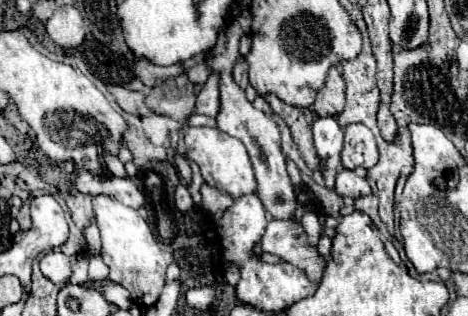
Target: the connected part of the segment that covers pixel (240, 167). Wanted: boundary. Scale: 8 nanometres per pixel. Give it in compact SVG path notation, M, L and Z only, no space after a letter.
M187 127L183 141L187 147L189 159L193 159L199 165L199 171L209 185L217 187L219 191L229 193L233 199L257 191L257 181L255 181L255 173L253 173L247 149L239 139L219 131L217 127L213 129L211 127Z

